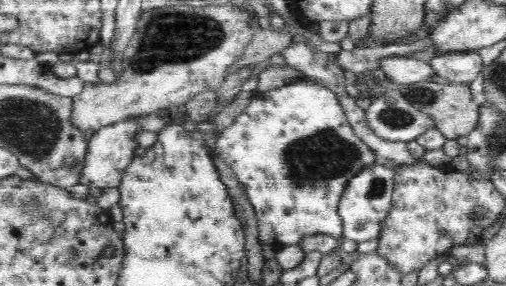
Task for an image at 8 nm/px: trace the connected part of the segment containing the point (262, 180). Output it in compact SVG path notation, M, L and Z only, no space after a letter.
M308 78L306 80L297 80L297 82L280 86L275 90L253 92L253 97L249 105L243 110L242 114L230 126L226 126L221 132L218 132L219 137L215 143L211 143L219 153L219 156L230 166L234 171L239 183L243 185L246 196L251 202L255 215L258 221L259 241L264 244L275 245L276 248L284 246L292 246L300 244L300 240L304 240L304 236L314 234L327 234L334 238L339 238L343 234L343 222L337 214L339 200L345 192L347 182L358 174L362 169L376 164L376 153L370 149L361 138L355 135L354 129L350 126L345 115L345 110L340 104L338 97L332 90L328 89L318 82Z

